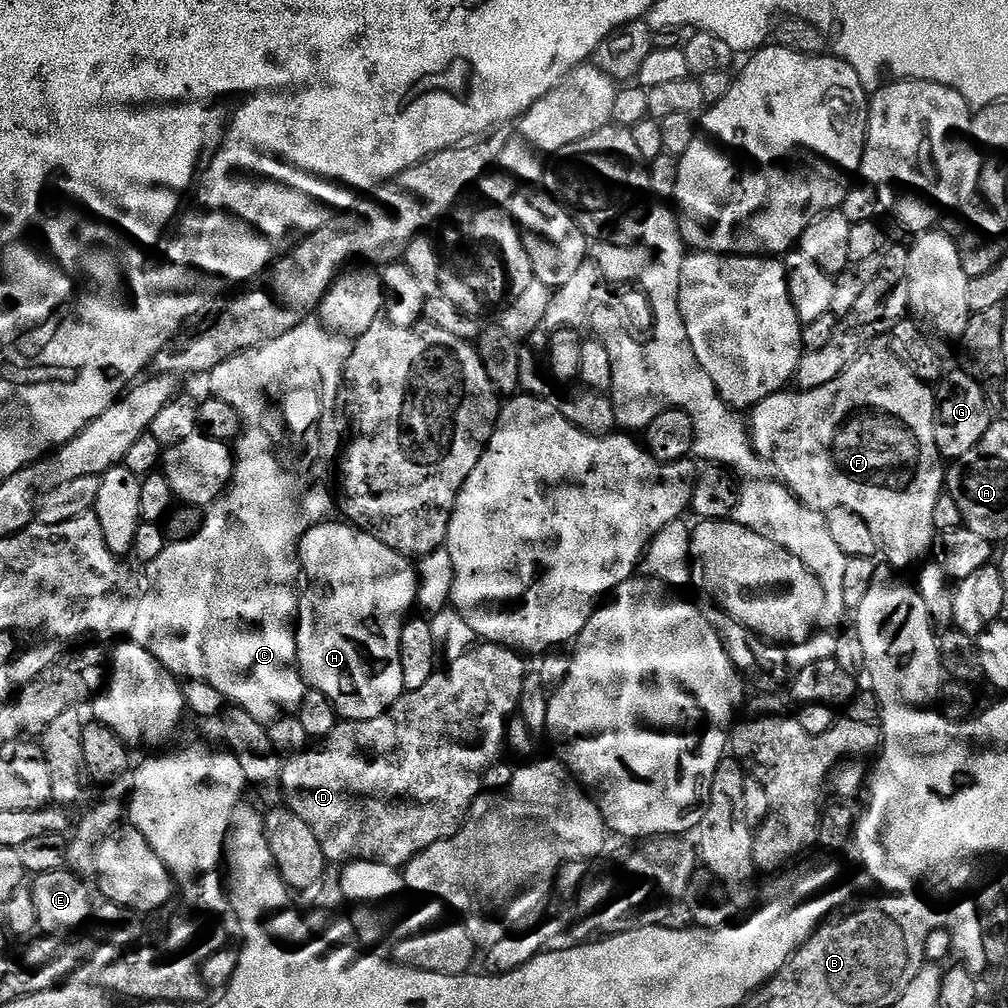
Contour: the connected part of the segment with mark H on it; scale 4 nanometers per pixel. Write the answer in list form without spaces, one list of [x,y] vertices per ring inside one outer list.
[[[316,522],[305,532],[300,539],[300,566],[303,575],[308,580],[308,589],[303,589],[300,598],[300,611],[296,625],[296,667],[300,670],[300,677],[304,679],[308,688],[318,690],[334,702],[336,712],[344,720],[373,720],[378,718],[386,709],[396,701],[399,696],[404,695],[404,683],[402,682],[402,658],[400,657],[400,643],[402,642],[402,626],[404,621],[409,619],[408,612],[418,604],[420,595],[420,577],[418,568],[409,557],[404,556],[401,552],[390,550],[386,542],[374,538],[369,532],[363,532],[347,522],[332,524],[333,522]]]

